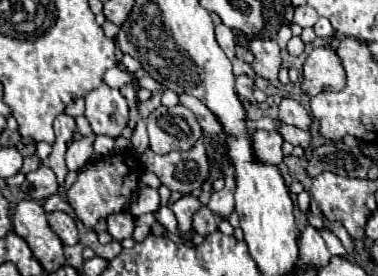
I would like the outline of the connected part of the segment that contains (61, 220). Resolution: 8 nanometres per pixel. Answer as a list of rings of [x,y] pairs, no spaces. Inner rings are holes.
[[[55,211],[55,213],[47,213],[47,221],[49,221],[49,227],[59,235],[63,245],[79,243],[79,233],[73,217],[69,217],[67,213]]]

